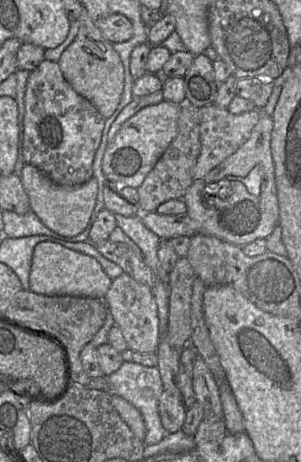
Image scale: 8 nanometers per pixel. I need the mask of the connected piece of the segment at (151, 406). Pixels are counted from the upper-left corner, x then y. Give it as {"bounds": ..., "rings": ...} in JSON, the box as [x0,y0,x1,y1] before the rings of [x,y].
{"bounds":[106,361,166,445],"rings":[[[124,361],[121,367],[107,378],[106,392],[121,396],[140,411],[146,427],[144,444],[154,445],[160,442],[166,431],[158,413],[159,398],[164,392],[158,367]]]}

